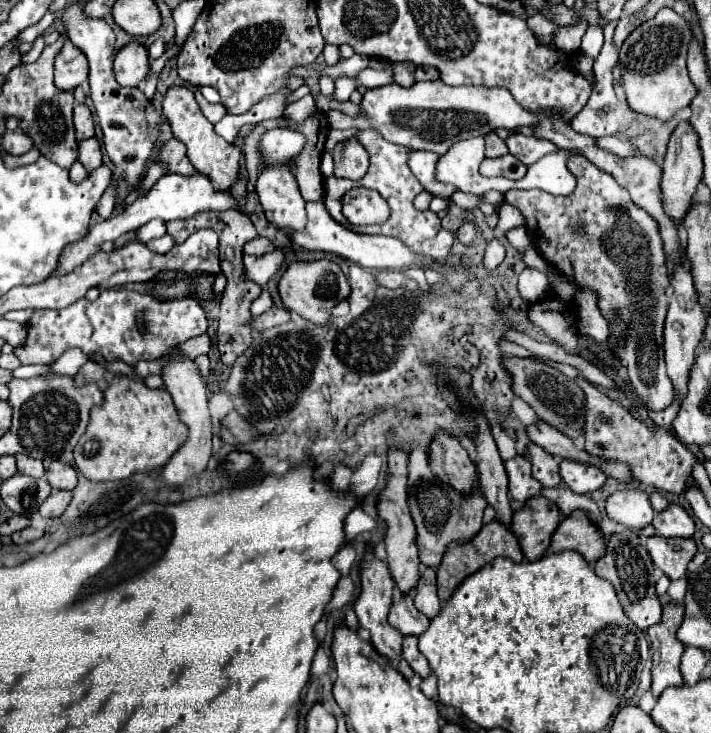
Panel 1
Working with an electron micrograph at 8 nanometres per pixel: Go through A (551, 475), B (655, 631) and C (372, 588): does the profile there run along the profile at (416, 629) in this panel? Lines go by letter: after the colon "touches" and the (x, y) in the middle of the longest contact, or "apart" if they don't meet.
A: apart
B: apart
C: touches (388, 620)

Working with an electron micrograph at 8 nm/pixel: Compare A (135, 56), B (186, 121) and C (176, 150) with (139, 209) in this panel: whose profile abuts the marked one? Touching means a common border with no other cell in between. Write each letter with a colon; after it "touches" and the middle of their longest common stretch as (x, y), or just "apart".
A: apart
B: touches (211, 181)
C: touches (181, 173)

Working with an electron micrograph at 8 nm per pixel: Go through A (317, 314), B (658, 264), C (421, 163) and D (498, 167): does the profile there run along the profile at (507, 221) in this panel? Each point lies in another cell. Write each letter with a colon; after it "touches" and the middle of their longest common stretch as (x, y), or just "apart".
A: apart
B: touches (516, 206)
C: apart
D: apart

